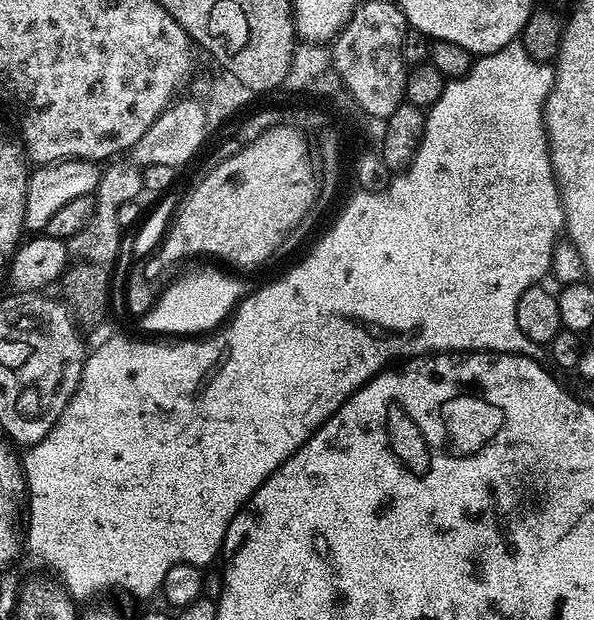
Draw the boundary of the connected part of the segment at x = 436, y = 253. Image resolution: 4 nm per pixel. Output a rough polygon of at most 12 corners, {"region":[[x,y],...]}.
{"region":[[552,64],[200,339],[109,337],[26,448],[74,599],[212,566],[398,359],[538,346]]}

